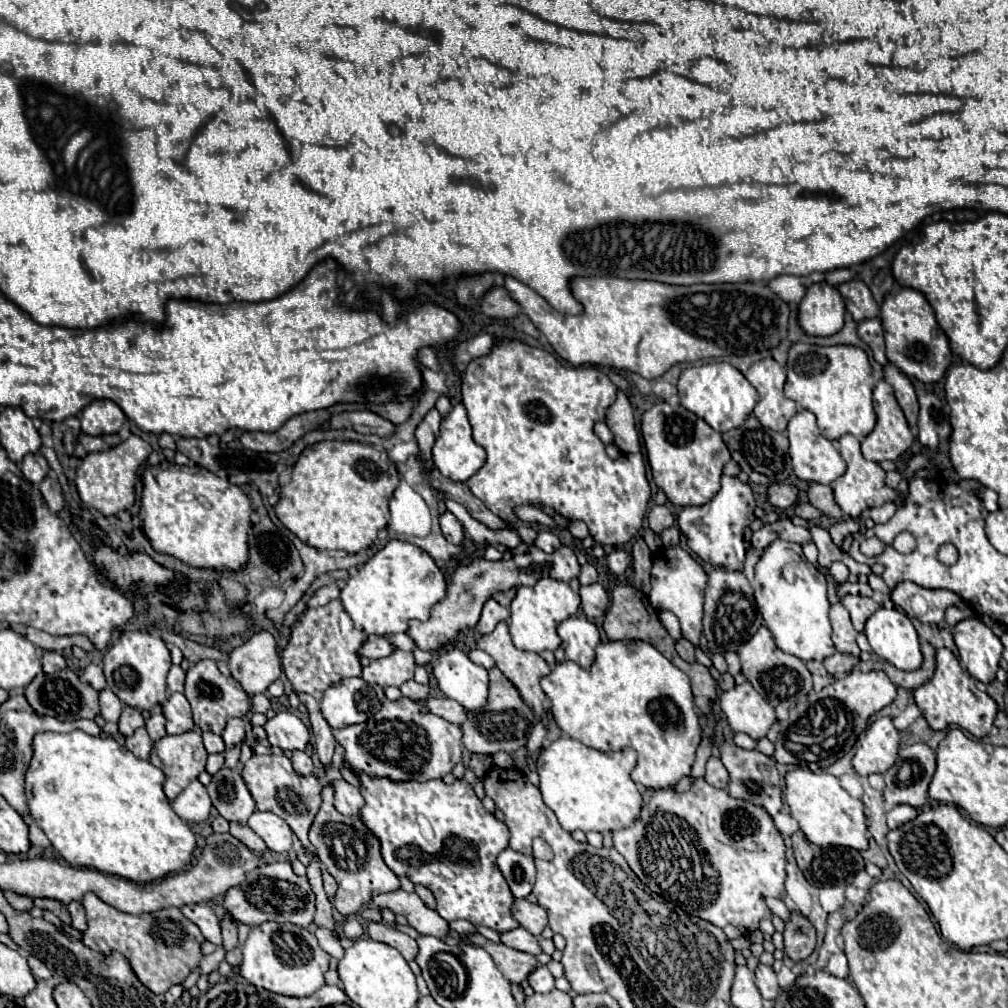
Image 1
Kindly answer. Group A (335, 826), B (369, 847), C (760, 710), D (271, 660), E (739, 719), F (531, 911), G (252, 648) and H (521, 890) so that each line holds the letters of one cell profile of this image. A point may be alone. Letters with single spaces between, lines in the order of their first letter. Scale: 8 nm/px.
A B
C E
D G
F
H

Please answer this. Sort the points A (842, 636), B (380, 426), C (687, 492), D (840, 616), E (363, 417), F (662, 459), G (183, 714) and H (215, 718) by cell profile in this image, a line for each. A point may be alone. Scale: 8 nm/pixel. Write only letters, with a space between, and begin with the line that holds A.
A D
B E
C F
G
H

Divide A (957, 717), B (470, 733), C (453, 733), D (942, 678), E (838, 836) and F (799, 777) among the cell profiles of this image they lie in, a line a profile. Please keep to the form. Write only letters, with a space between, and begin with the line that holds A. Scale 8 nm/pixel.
A D
B
C
E F

